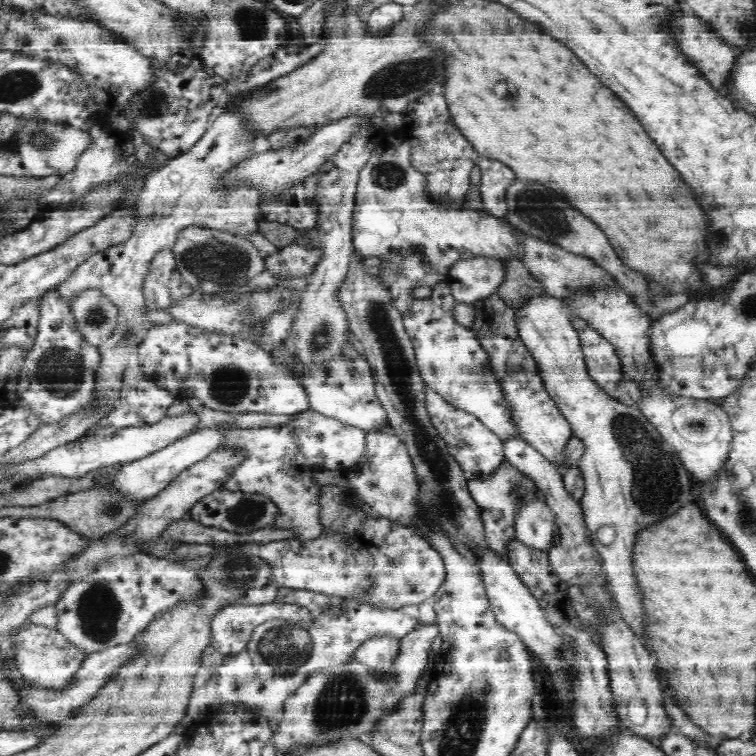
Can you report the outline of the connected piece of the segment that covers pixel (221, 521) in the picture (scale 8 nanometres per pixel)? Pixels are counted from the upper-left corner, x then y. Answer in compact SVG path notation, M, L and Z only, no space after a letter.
M215 490L194 504L185 516L185 522L196 523L202 527L219 528L228 532L246 534L256 532L266 527L275 526L283 512L278 505L266 494L247 493L240 490Z

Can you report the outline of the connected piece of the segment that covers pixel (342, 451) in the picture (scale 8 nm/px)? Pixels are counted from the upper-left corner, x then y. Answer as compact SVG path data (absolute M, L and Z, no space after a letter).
M319 412L304 413L297 421L292 421L291 426L299 430L303 451L311 462L319 464L323 470L346 470L358 464L366 454L367 434L356 426L349 426L334 417L329 417Z

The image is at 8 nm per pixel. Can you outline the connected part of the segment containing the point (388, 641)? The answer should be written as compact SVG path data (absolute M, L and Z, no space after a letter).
M373 633L361 646L356 648L354 658L356 661L384 673L388 672L388 668L396 659L395 655L399 647L400 639Z

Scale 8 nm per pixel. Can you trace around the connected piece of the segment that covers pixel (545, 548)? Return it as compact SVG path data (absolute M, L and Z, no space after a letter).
M542 498L534 499L520 509L516 521L516 537L534 551L548 554L554 547L556 515L546 506Z

